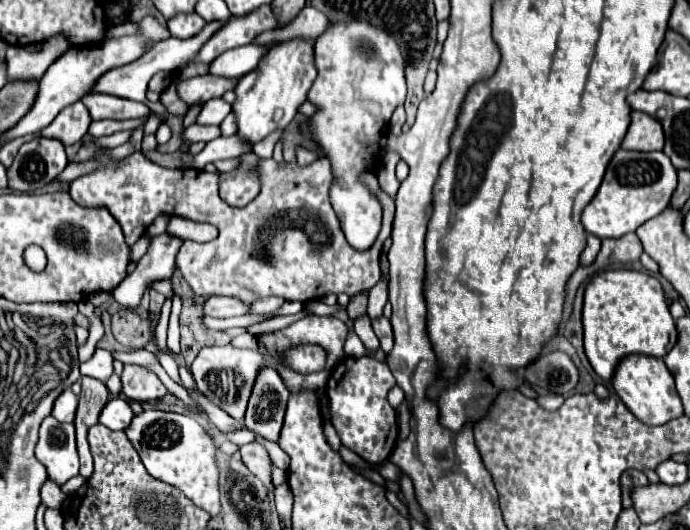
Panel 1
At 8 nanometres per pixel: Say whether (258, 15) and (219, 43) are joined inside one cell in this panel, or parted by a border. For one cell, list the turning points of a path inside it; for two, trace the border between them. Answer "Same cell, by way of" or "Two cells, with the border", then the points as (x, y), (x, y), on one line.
Same cell, by way of (236, 29)

